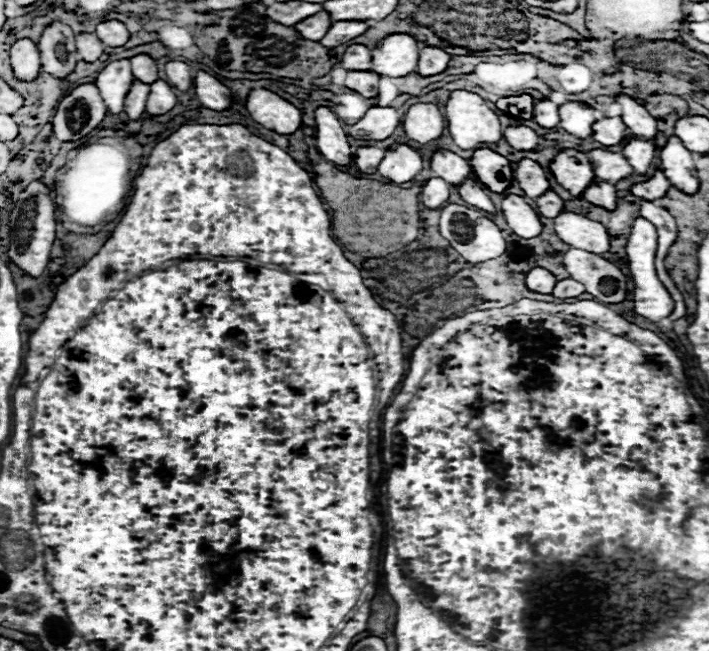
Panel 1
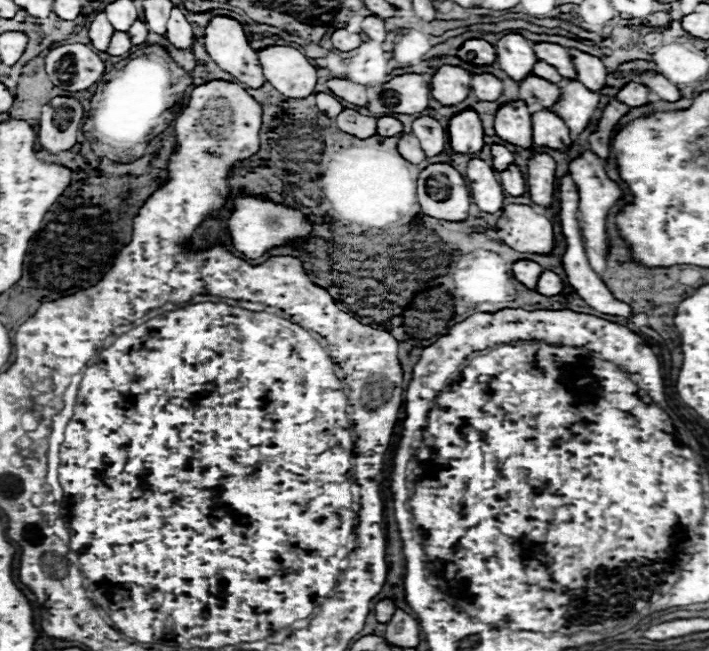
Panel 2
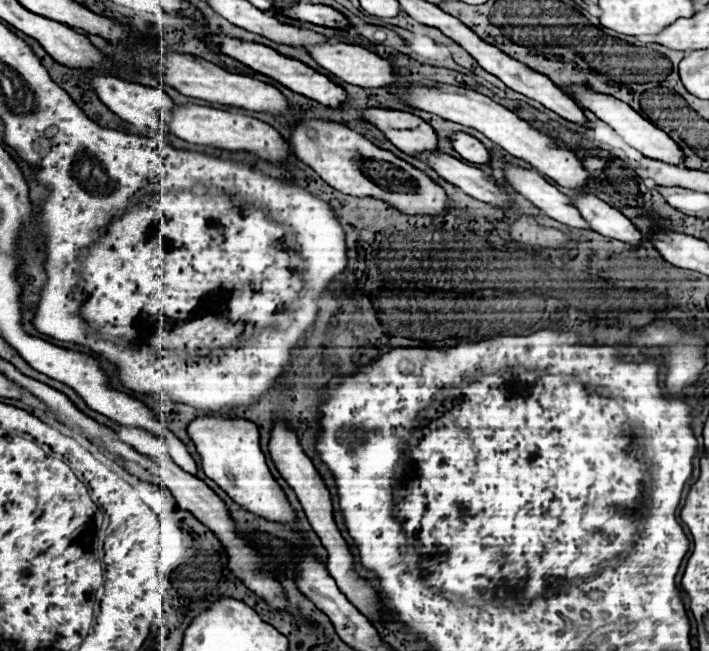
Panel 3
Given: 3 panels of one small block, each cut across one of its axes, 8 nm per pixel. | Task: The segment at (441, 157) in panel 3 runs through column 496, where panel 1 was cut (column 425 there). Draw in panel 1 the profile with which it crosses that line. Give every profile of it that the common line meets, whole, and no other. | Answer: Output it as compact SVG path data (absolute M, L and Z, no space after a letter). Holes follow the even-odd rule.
M430 178L422 188L420 202L426 208L434 210L434 208L442 208L448 202L448 196L450 196L450 184L444 182L442 178Z

